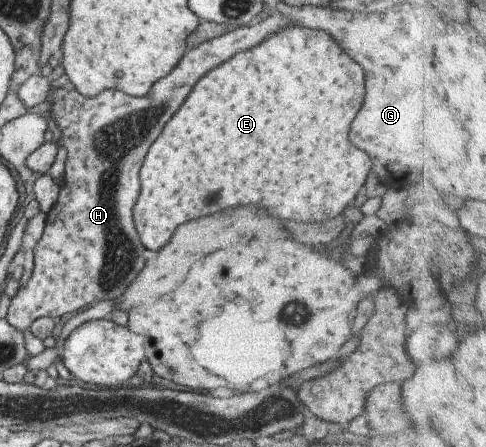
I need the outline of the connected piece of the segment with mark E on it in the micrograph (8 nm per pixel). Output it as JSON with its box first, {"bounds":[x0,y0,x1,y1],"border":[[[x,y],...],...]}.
{"bounds":[132,25,371,250],"border":[[[297,25],[279,28],[263,38],[259,45],[236,53],[225,63],[210,69],[197,80],[187,94],[187,99],[183,101],[183,105],[163,126],[144,155],[138,175],[141,193],[132,207],[132,218],[141,245],[145,249],[160,250],[171,239],[175,227],[181,223],[203,217],[203,215],[211,215],[229,207],[237,207],[237,205],[261,205],[271,215],[293,219],[293,221],[323,221],[344,213],[347,205],[352,203],[355,193],[359,191],[359,187],[363,185],[371,167],[369,157],[357,147],[353,147],[347,139],[349,123],[359,111],[361,103],[363,103],[363,71],[355,61],[351,61],[351,57],[347,57],[337,47],[337,43],[331,39],[331,35],[325,33],[325,30]]]}

